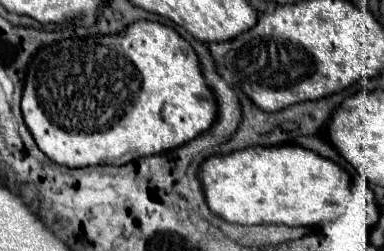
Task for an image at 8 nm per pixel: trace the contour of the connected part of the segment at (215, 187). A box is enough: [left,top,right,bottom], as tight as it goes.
[200,146,352,226]

